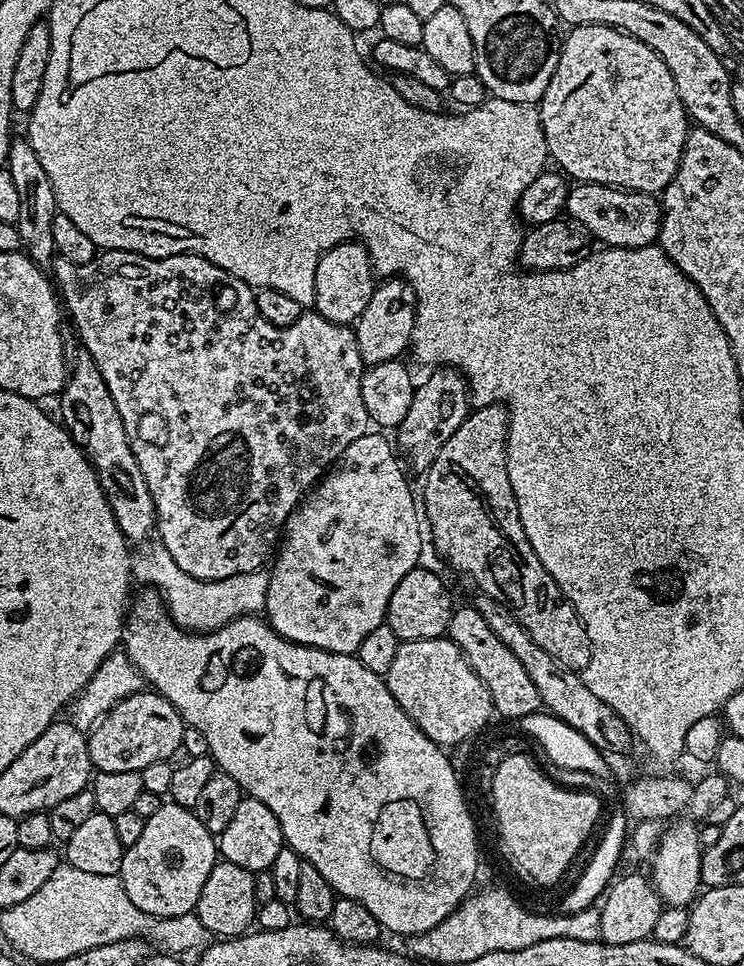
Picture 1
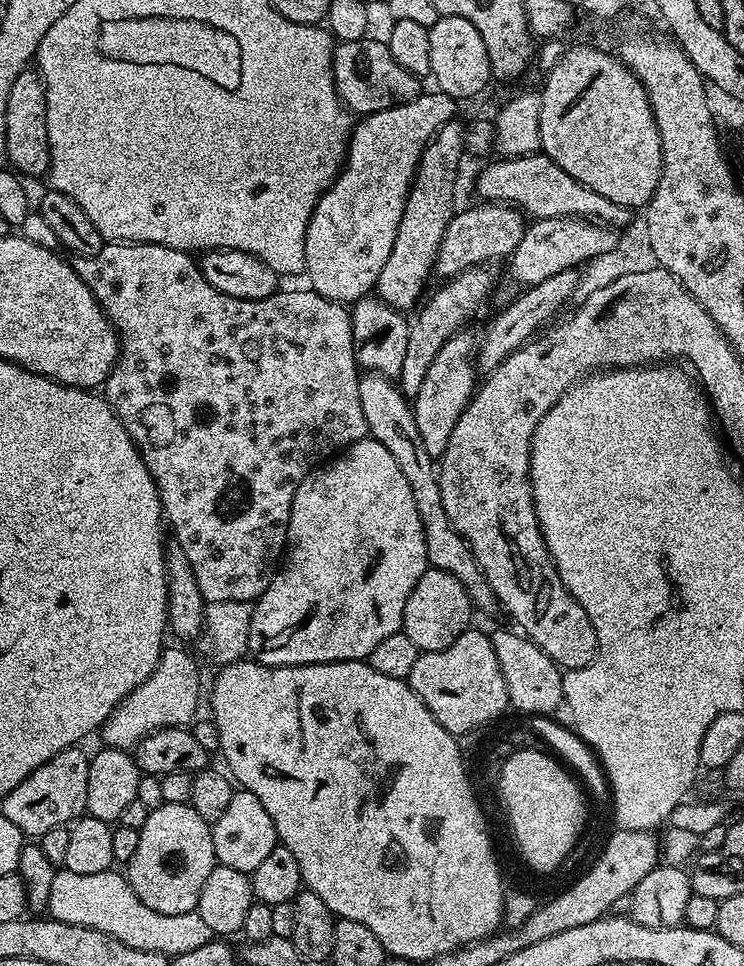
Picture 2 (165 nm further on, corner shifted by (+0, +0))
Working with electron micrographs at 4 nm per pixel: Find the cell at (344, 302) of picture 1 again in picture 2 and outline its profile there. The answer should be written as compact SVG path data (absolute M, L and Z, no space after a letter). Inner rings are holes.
M439 90L421 91L416 99L399 104L393 108L387 108L381 112L369 112L363 117L364 120L355 125L348 142L348 151L344 157L344 162L340 173L336 175L336 180L329 186L328 191L323 192L318 198L318 202L312 211L310 222L306 226L306 238L304 239L304 272L310 283L311 291L318 293L322 298L333 300L335 304L351 306L360 300L363 296L369 295L375 289L378 282L378 274L382 270L382 266L386 266L386 258L390 258L390 250L394 247L394 234L398 234L398 222L402 222L402 210L404 209L404 200L408 196L408 190L412 187L412 178L416 175L416 165L420 163L421 149L416 148L416 132L421 132L424 138L431 138L444 124L451 124L457 119L456 108L458 102L450 94Z

